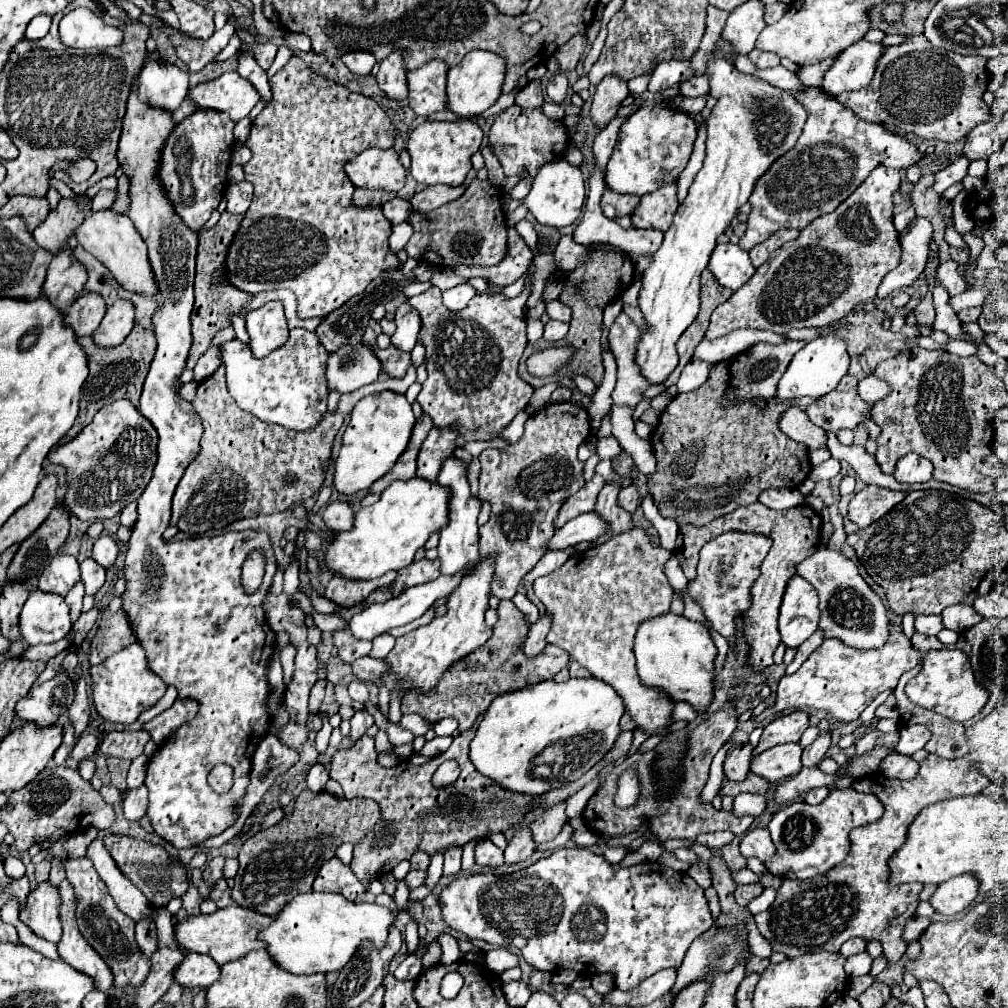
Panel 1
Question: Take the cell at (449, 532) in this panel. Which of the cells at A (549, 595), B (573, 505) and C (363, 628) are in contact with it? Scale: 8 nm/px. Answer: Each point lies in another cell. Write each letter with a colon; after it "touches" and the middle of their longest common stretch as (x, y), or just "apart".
A: apart
B: apart
C: touches (453, 575)

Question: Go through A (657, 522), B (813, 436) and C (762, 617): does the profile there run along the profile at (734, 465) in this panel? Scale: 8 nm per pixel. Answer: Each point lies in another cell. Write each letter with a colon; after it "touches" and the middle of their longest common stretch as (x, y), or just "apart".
A: touches (661, 514)
B: touches (787, 434)
C: touches (718, 516)

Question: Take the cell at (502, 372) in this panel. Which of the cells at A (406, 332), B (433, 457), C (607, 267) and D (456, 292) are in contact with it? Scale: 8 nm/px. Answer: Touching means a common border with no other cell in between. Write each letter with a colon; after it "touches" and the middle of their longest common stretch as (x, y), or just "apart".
A: touches (419, 316)
B: touches (449, 426)
C: touches (524, 379)
D: touches (453, 311)

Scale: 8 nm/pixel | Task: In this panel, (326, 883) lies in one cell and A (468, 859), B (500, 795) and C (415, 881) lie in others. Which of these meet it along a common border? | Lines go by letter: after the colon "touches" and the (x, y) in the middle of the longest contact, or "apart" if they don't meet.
A: apart
B: touches (358, 877)
C: apart

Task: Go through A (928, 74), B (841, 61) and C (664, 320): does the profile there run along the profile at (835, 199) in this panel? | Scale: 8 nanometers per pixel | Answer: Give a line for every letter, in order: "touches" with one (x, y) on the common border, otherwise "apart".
A: touches (861, 119)
B: touches (827, 93)
C: touches (788, 150)

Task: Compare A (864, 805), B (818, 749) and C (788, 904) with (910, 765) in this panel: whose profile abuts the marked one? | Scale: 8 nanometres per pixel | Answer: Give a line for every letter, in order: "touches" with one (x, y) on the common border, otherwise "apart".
A: apart
B: apart
C: touches (900, 778)

